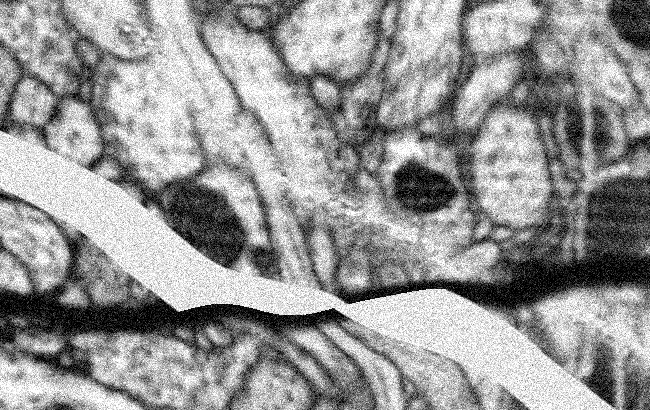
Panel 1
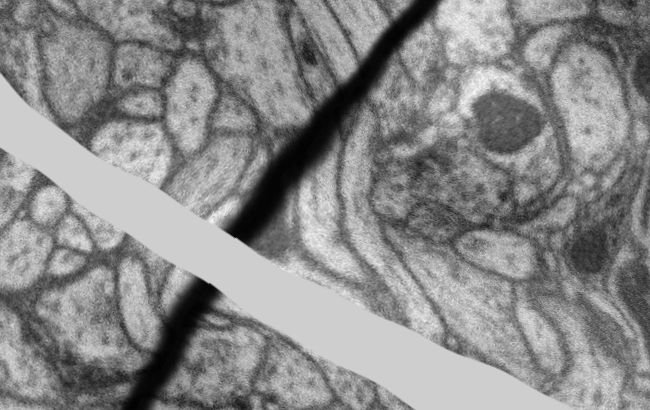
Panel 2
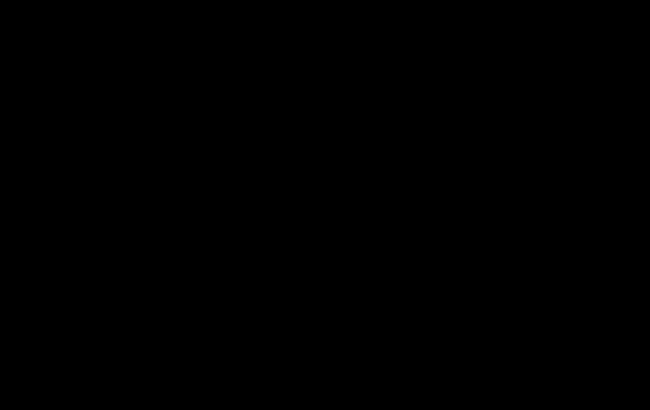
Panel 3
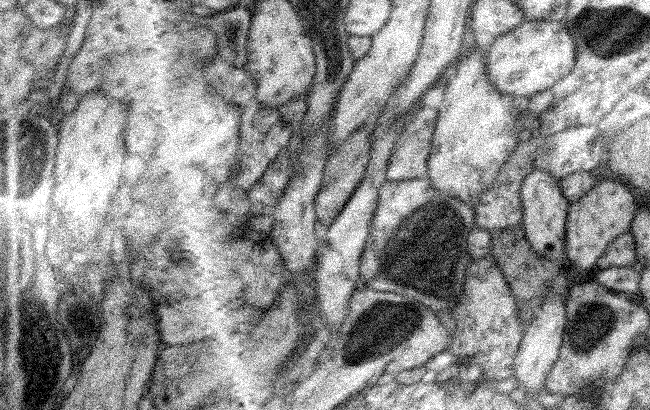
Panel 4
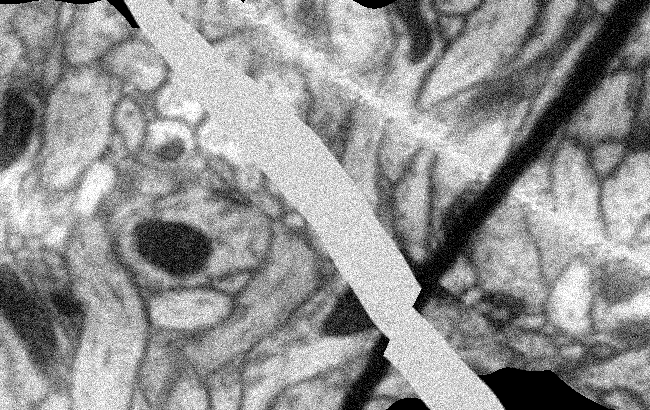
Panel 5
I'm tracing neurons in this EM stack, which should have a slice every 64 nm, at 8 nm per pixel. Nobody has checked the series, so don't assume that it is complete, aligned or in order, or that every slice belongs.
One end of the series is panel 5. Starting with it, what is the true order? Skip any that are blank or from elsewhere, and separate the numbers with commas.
5, 4, 2, 1

